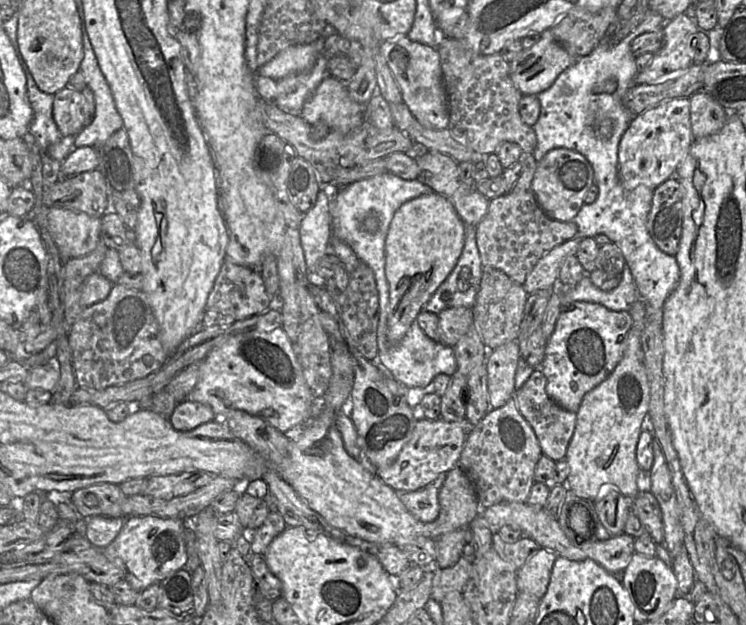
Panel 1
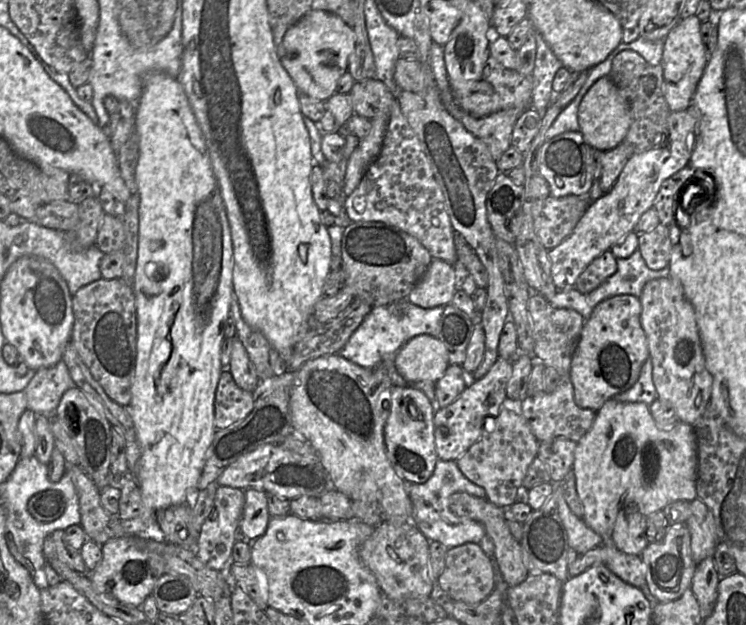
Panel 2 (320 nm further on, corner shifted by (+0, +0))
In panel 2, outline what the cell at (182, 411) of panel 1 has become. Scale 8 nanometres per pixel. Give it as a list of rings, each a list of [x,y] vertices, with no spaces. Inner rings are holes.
[[[223,369],[215,393],[215,429],[224,429],[241,421],[252,411],[253,406],[253,392],[241,389],[230,371]]]

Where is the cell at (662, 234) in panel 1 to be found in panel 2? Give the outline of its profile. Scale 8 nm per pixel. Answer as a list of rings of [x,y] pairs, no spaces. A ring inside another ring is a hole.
[[[687,165],[663,181],[652,206],[657,212],[659,224],[675,230],[678,210],[681,213],[682,208],[680,206],[681,193],[691,187],[687,185],[687,182],[688,184],[697,183],[698,180],[706,180],[703,170]]]

